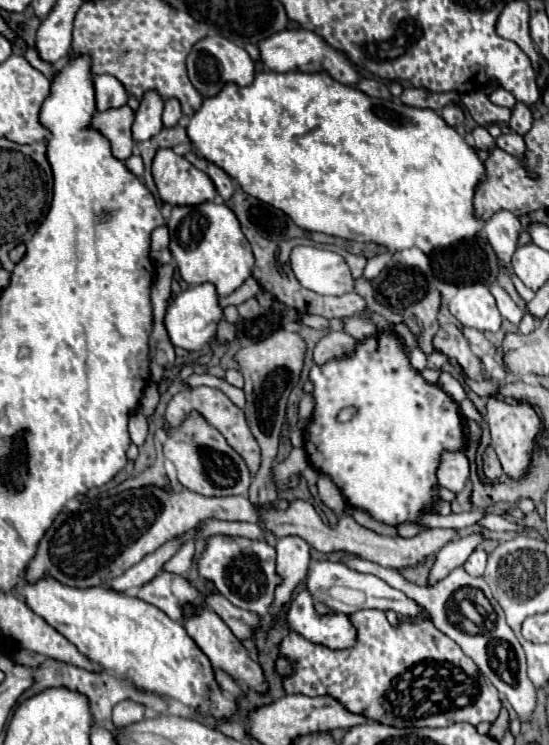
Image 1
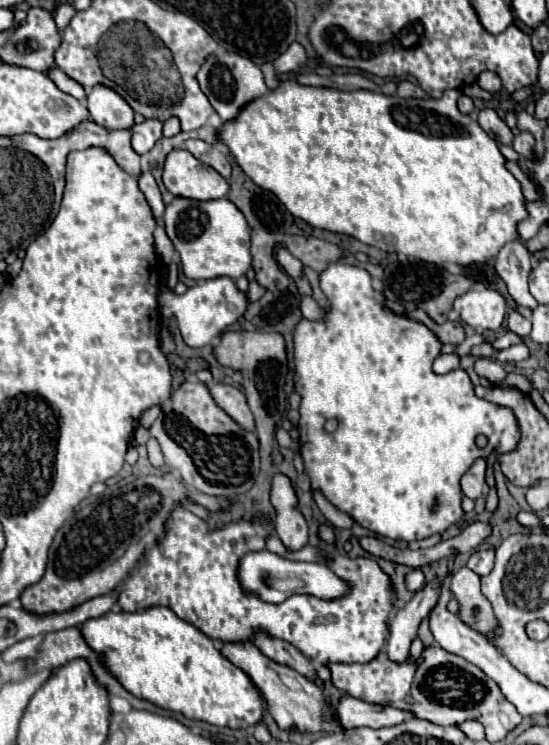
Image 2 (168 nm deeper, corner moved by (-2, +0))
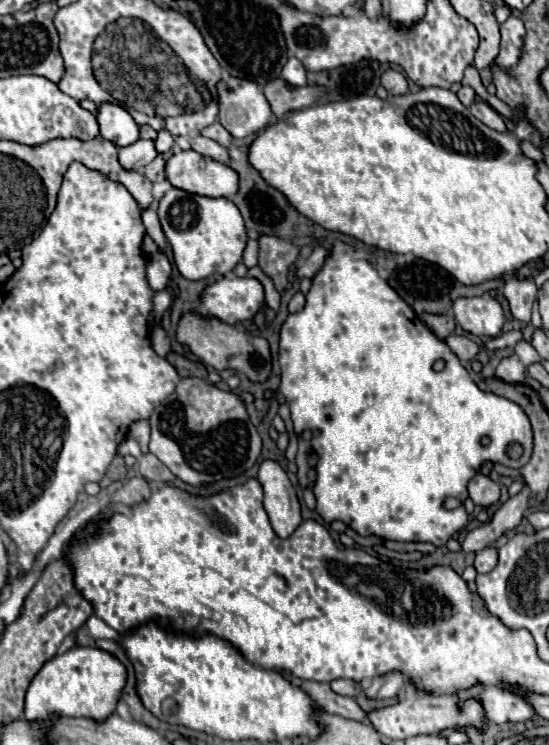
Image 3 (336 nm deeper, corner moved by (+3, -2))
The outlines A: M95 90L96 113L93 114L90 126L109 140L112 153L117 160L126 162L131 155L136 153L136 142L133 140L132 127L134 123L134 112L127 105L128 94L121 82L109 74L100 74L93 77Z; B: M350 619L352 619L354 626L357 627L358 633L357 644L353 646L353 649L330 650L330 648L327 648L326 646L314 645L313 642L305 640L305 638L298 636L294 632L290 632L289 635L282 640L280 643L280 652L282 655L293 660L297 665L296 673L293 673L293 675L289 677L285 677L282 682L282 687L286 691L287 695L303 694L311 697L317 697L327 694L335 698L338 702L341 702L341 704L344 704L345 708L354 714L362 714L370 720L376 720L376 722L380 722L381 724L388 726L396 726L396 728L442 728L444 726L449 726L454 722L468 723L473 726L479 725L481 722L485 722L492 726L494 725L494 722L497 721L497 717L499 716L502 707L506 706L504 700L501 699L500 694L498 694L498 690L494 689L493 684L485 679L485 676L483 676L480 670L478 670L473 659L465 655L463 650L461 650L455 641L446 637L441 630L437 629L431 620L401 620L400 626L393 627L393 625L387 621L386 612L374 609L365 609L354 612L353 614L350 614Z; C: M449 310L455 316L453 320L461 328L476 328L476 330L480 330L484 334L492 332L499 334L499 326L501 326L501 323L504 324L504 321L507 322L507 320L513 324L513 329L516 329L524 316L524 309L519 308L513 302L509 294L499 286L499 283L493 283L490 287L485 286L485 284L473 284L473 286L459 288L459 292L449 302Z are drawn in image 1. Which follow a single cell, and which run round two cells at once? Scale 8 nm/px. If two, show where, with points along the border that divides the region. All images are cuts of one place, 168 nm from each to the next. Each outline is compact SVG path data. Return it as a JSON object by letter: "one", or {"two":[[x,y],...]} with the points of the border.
{"A":{"two":[[126,105],[111,107],[96,111]]},"B":"one","C":{"two":[[489,287],[488,290],[494,298],[503,321]]}}

